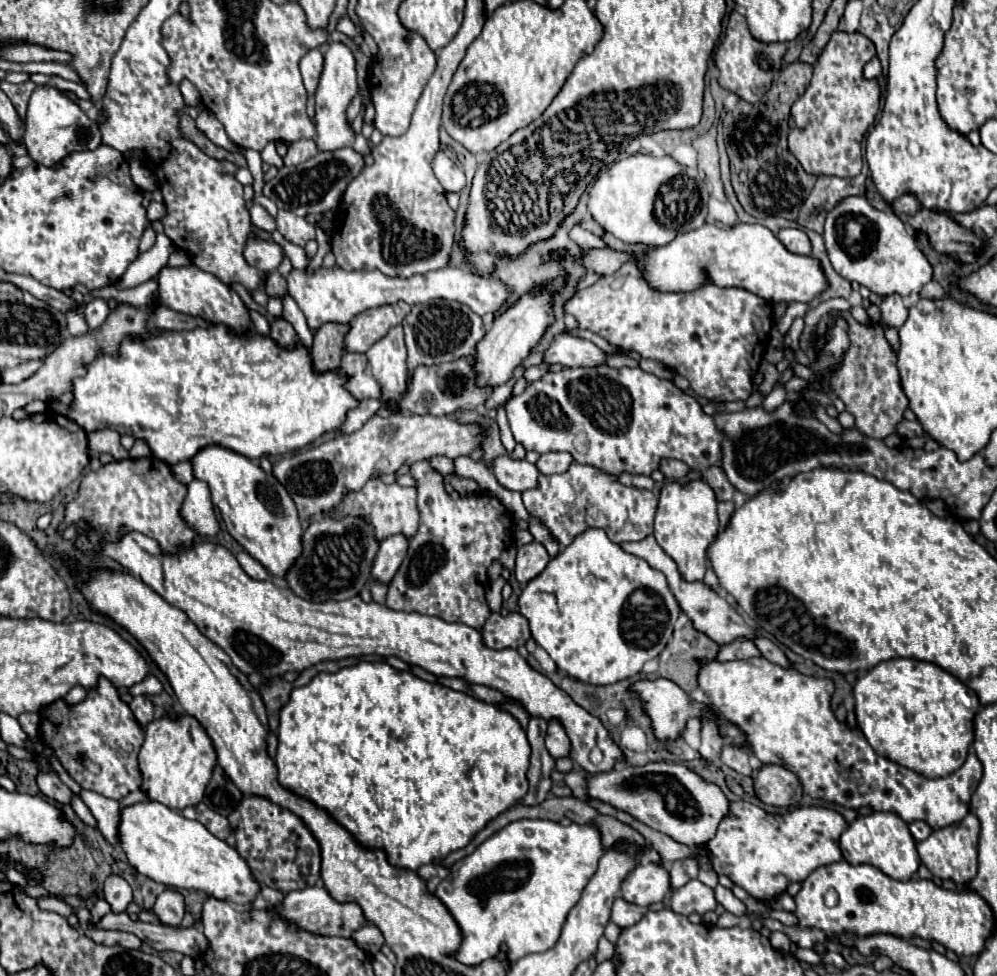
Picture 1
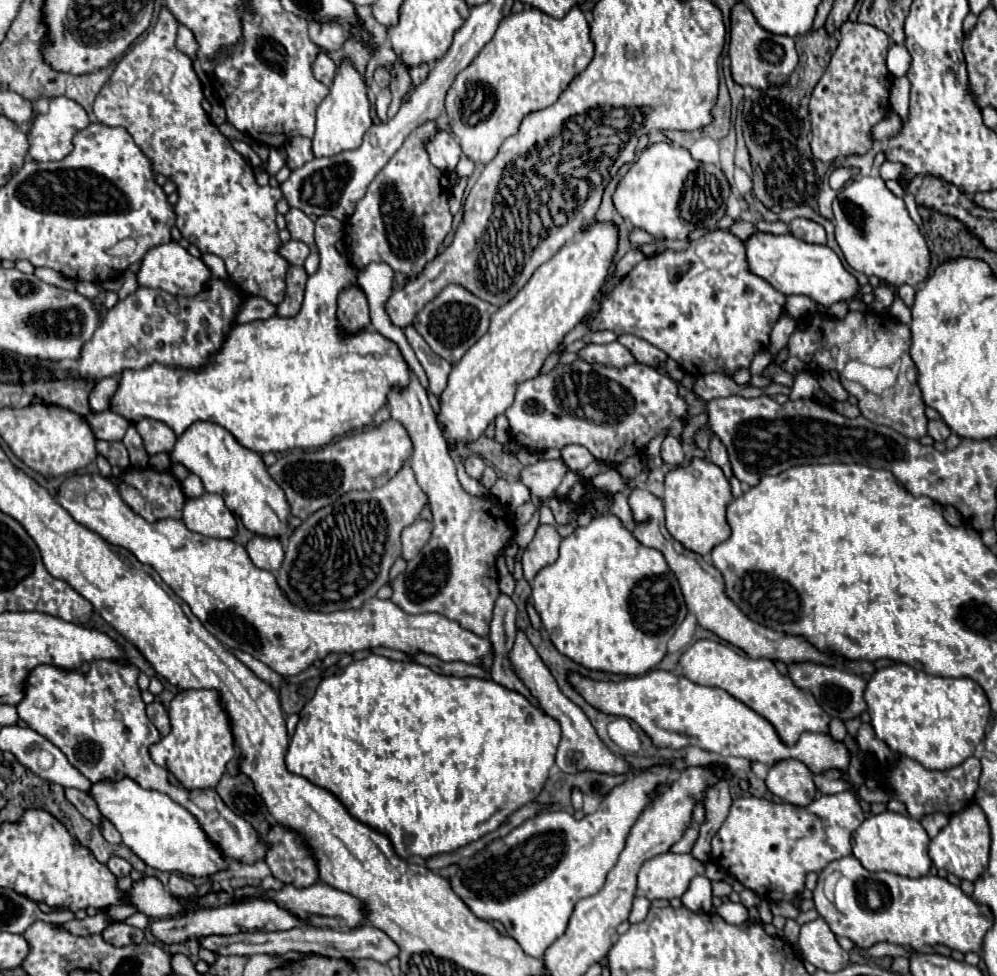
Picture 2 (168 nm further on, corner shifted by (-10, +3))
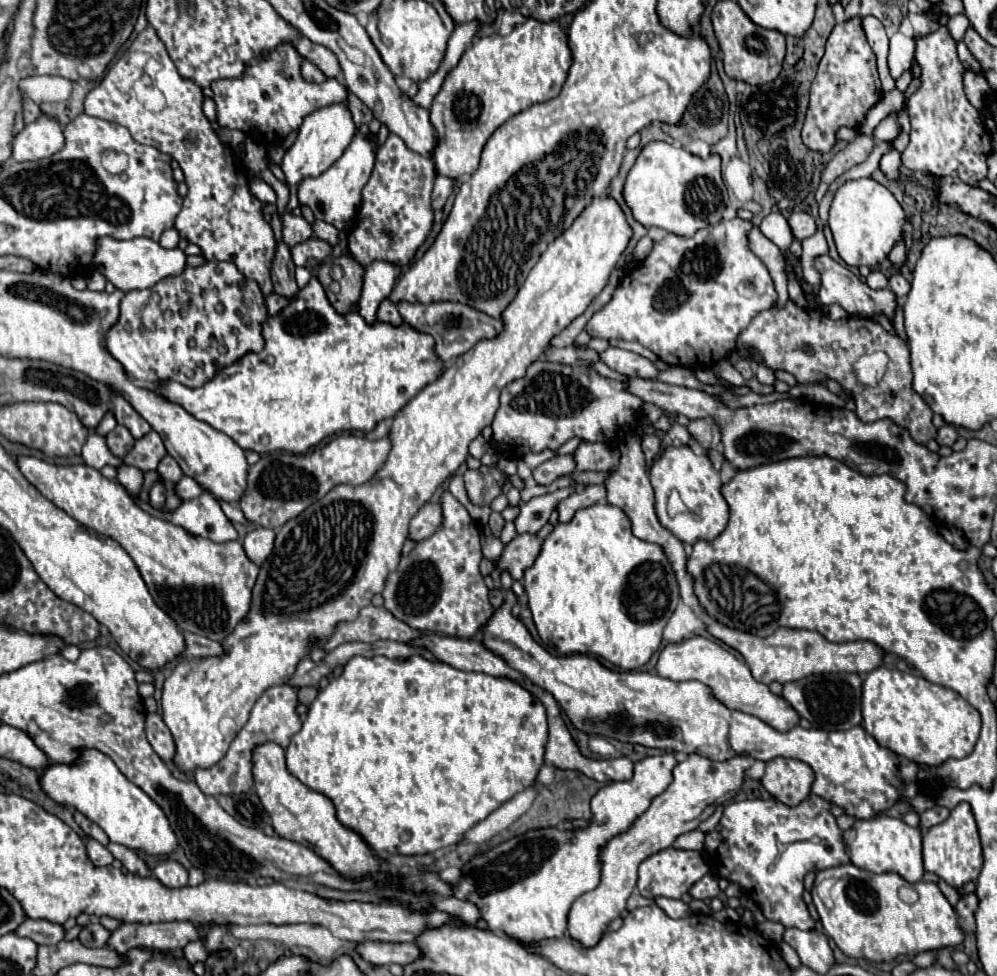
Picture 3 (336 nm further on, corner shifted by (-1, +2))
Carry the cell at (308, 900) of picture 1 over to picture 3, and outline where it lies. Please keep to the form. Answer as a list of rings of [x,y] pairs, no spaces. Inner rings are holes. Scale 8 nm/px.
[[[183,921],[183,923],[123,923],[115,931],[111,931],[111,941],[107,941],[109,949],[115,949],[117,953],[127,953],[129,949],[141,947],[141,949],[157,949],[157,951],[171,951],[185,947],[191,941],[197,941],[207,935],[207,929]]]

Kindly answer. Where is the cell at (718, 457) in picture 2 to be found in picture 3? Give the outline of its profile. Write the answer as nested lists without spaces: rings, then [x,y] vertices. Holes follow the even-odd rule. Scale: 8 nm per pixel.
[[[705,417],[705,419],[699,419],[699,421],[691,421],[689,423],[689,433],[693,435],[693,439],[701,447],[717,447],[719,441],[721,441],[719,425],[715,425],[715,421],[711,421],[711,417]]]

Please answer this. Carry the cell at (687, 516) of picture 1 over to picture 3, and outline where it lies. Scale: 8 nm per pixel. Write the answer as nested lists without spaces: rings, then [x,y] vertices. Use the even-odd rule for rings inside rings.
[[[681,445],[681,447],[667,447],[663,451],[663,455],[653,463],[651,471],[649,471],[649,479],[651,485],[655,489],[655,511],[657,517],[661,521],[663,527],[667,527],[669,531],[673,531],[673,535],[683,541],[683,543],[695,543],[697,539],[715,539],[727,525],[729,519],[729,507],[727,501],[721,495],[721,479],[719,479],[719,471],[713,469],[709,457],[705,453],[695,455],[691,447]],[[671,489],[677,489],[683,503],[689,507],[691,513],[695,513],[695,521],[687,521],[683,523],[683,519],[677,517],[669,517],[667,515],[667,497],[671,493]]]

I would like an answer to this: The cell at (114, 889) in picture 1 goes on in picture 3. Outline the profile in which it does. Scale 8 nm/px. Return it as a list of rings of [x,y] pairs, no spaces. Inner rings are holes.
[[[87,837],[85,847],[87,847],[89,859],[91,859],[97,867],[103,867],[103,865],[111,865],[111,863],[113,863],[113,855],[107,851],[107,847],[101,845],[99,841],[95,841],[93,837]]]

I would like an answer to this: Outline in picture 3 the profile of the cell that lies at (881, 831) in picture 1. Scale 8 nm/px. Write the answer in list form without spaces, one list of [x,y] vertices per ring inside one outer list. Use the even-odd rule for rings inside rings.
[[[877,815],[867,821],[853,823],[853,839],[847,843],[849,859],[853,865],[871,871],[871,873],[899,873],[905,881],[917,883],[923,877],[923,855],[921,855],[921,833],[915,827],[909,827],[905,821]]]

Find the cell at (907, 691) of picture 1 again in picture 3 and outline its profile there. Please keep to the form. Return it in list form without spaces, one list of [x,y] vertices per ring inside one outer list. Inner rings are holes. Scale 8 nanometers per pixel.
[[[877,667],[863,681],[863,729],[899,757],[917,765],[941,765],[955,757],[967,757],[979,739],[981,715],[959,693],[929,683],[921,675]]]

